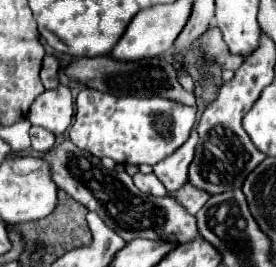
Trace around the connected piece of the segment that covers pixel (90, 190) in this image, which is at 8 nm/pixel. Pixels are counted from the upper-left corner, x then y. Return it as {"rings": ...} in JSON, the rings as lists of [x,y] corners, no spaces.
{"rings":[[[70,140],[58,142],[48,154],[44,154],[44,160],[52,166],[52,176],[56,178],[56,184],[68,192],[76,202],[84,204],[88,210],[98,212],[100,218],[116,230],[126,242],[134,238],[164,238],[174,240],[178,244],[184,244],[198,234],[196,218],[190,216],[176,200],[164,196],[156,198],[150,194],[142,194],[132,178],[122,170],[108,170],[100,164],[100,158],[88,154],[86,150],[76,148]]]}

